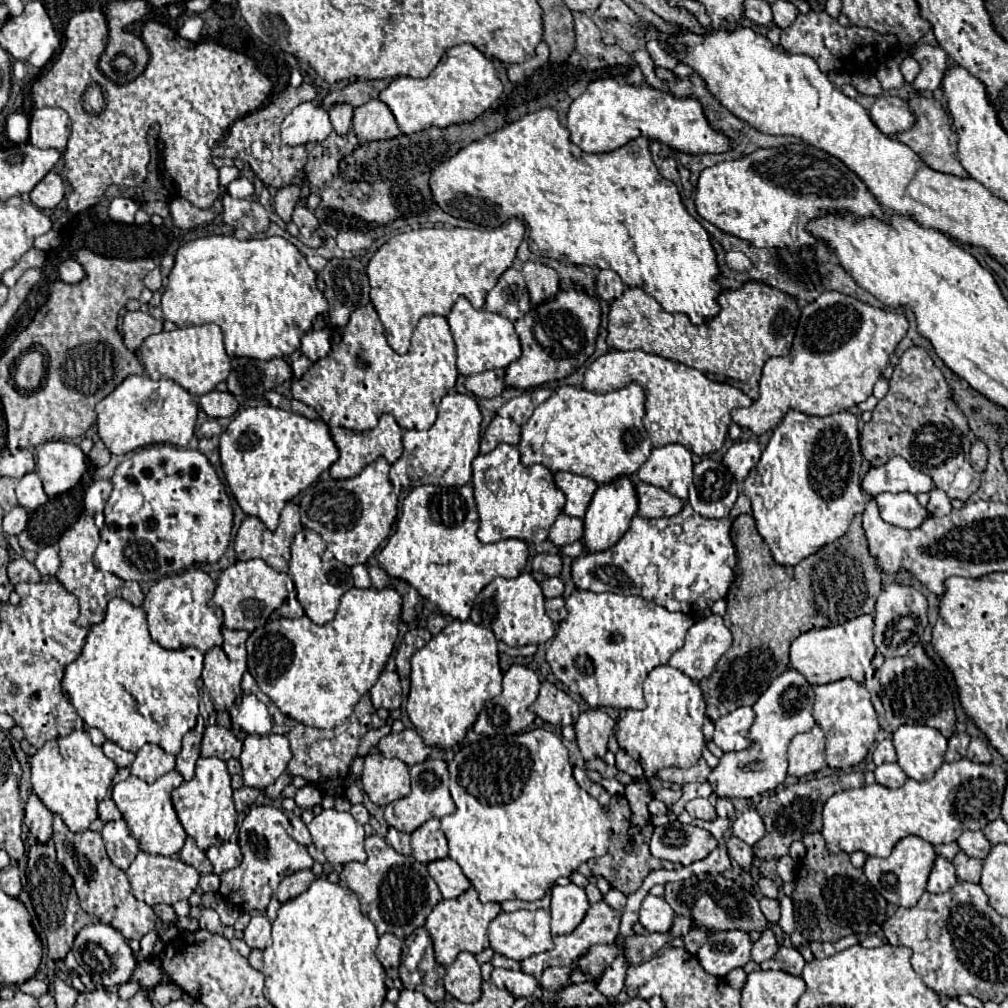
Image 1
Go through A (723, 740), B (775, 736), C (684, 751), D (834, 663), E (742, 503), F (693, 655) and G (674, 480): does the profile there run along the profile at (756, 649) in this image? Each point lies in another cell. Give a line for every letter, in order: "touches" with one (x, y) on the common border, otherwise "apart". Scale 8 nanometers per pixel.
A: touches (733, 709)
B: touches (769, 685)
C: touches (703, 699)
D: touches (803, 633)
E: touches (741, 514)
F: touches (725, 652)
G: apart

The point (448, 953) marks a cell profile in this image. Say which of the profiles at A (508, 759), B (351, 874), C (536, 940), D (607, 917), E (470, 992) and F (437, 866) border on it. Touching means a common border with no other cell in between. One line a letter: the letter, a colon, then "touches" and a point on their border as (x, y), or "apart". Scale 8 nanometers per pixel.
A: touches (479, 898)
B: touches (431, 911)
C: touches (488, 927)
D: apart
E: touches (458, 955)
F: touches (458, 895)

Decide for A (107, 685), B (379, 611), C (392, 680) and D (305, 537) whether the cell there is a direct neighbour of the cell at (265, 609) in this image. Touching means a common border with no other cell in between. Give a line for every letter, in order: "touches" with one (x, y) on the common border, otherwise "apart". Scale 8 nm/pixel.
A: apart
B: touches (260, 626)
C: apart
D: touches (293, 584)

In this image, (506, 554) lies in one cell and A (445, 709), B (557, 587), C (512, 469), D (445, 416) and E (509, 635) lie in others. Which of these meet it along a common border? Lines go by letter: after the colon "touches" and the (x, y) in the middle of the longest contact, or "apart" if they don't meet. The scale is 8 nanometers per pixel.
A: touches (461, 620)
B: apart
C: touches (479, 524)
D: touches (441, 485)
E: touches (489, 583)

